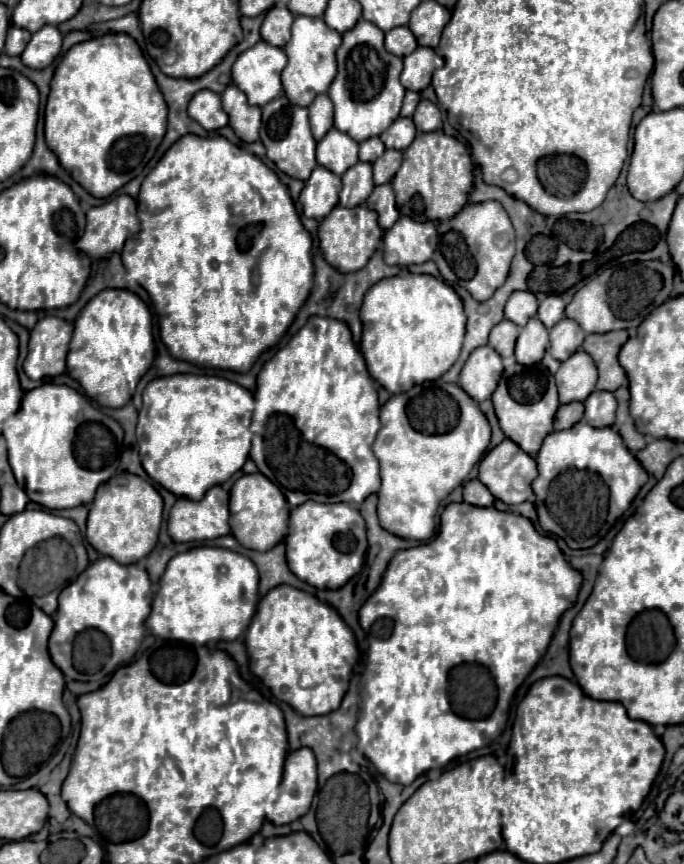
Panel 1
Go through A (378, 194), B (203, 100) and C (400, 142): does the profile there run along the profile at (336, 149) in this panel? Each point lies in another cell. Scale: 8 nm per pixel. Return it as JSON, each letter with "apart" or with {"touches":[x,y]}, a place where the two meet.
{"A":"apart","B":"apart","C":"apart"}

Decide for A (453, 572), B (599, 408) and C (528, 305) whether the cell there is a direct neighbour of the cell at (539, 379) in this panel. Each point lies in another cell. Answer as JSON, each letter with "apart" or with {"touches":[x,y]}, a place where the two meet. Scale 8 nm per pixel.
{"A":"apart","B":"apart","C":"apart"}

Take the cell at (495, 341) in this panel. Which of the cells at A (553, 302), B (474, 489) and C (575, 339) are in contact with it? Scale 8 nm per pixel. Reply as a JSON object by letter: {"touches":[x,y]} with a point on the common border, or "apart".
{"A":"apart","B":"apart","C":"apart"}

